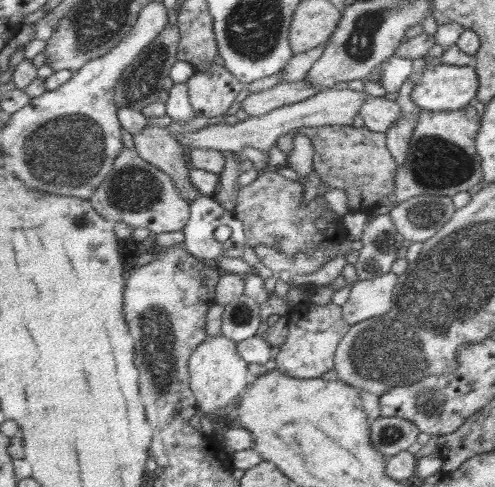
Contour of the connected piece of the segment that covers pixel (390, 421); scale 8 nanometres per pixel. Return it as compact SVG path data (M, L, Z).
M397 416L382 417L370 424L370 441L384 456L394 456L417 442L420 429L410 420Z

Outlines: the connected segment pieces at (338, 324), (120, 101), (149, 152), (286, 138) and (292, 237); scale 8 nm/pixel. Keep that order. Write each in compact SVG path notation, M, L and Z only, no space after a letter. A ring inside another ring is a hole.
M315 284L305 286L304 299L293 304L288 315L288 335L285 342L279 346L276 356L276 369L296 378L311 379L322 376L334 368L335 351L338 344L348 332L350 325L343 319L342 307L330 301L327 304L314 304L308 296L317 288Z
M169 22L160 32L160 36L150 42L149 46L132 62L130 68L122 72L122 78L118 80L114 88L114 103L116 108L128 107L134 110L142 110L144 105L148 105L158 100L158 94L163 88L164 78L169 76L170 68L177 60L177 50L179 41L179 30L177 26L172 26Z
M146 125L138 133L133 134L134 148L142 159L161 168L172 175L174 185L180 195L191 203L198 195L202 195L189 179L189 171L184 160L184 148L176 142L176 138L165 128Z
M338 124L320 125L319 127L304 126L279 136L276 146L289 155L293 149L294 137L298 135L304 135L310 139L315 150L313 170L320 175L322 182L328 183L326 187L328 191L340 188L346 193L349 212L373 213L382 199L394 194L397 164L388 150L385 133L372 132L366 126L352 127ZM316 162L318 164L326 162L330 166L316 166ZM334 166L336 166L336 176L334 176Z
M262 170L250 184L240 187L238 201L234 212L237 219L244 228L247 244L250 247L266 246L274 248L286 256L292 254L312 254L319 249L330 249L348 241L348 234L343 225L343 216L338 216L323 197L312 198L304 208L300 206L303 202L305 187L292 179L285 178L275 171Z

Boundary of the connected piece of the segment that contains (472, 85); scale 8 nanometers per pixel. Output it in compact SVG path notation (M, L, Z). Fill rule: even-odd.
M440 63L428 64L423 70L422 77L414 82L412 100L420 109L429 111L455 111L473 104L478 96L479 78L473 65L457 66Z

